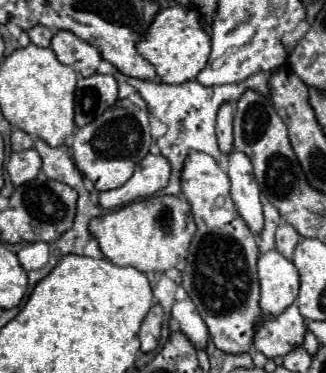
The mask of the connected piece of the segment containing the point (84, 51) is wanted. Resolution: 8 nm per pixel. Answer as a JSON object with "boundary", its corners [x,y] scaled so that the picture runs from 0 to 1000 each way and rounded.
{"boundary":[[[178,80],[160,102],[153,129],[190,172],[227,182],[227,193],[239,193],[245,204],[282,204],[313,161],[307,139],[288,123],[245,107],[209,80]]]}

